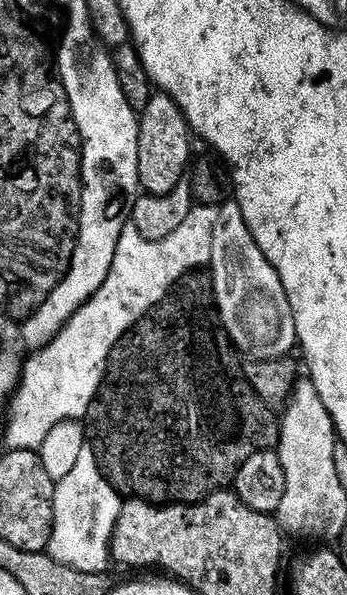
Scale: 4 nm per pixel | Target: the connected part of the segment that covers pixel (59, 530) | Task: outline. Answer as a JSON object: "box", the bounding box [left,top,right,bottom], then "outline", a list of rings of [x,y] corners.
{"box":[46,458,123,575],"outline":[[[84,458],[78,460],[72,472],[55,488],[52,496],[52,530],[46,545],[49,555],[62,565],[78,571],[103,575],[112,562],[109,547],[120,518],[123,497],[103,478],[99,468]]]}

